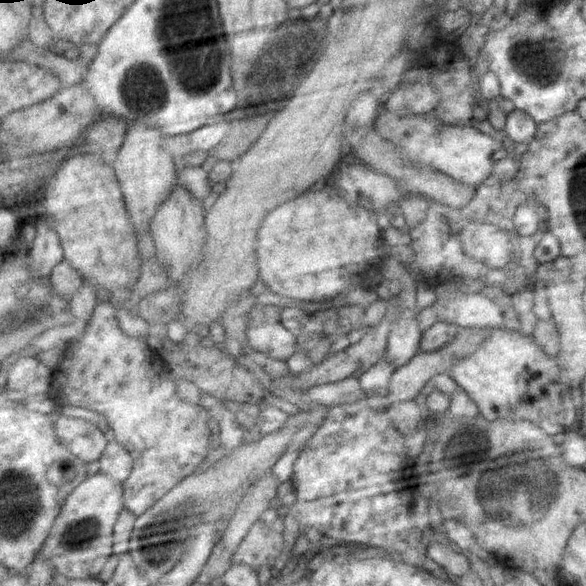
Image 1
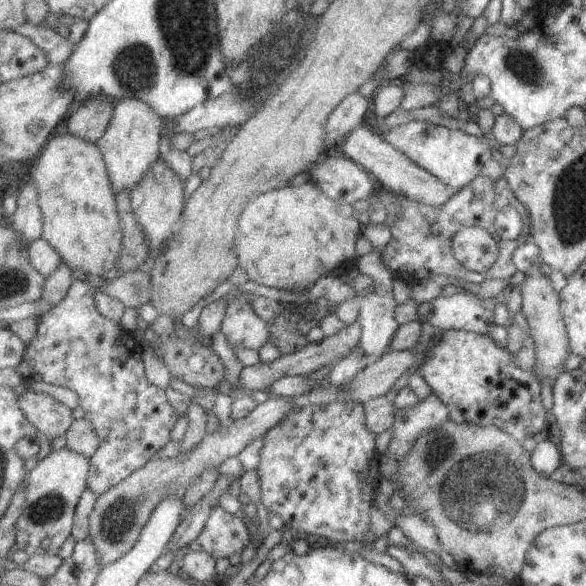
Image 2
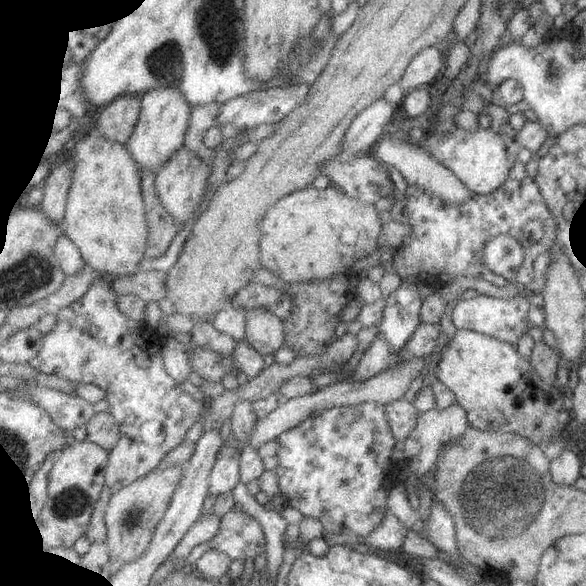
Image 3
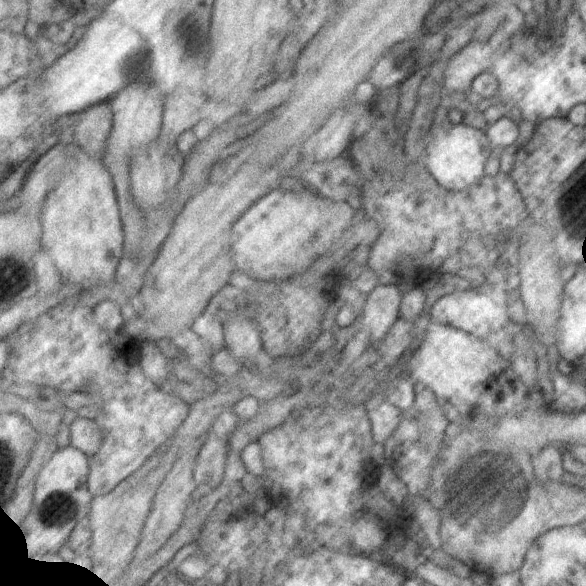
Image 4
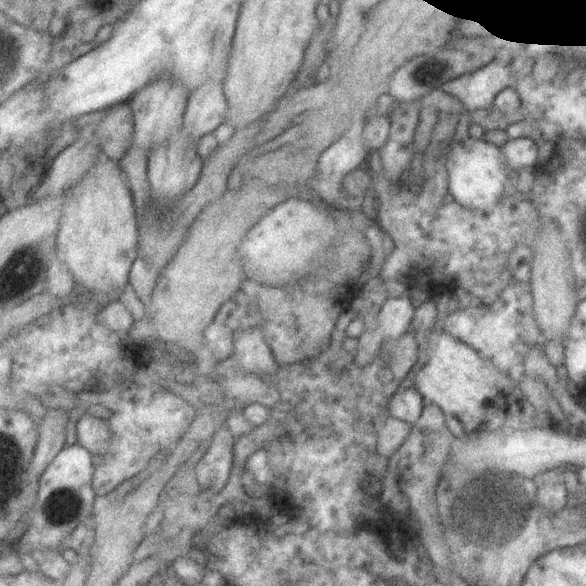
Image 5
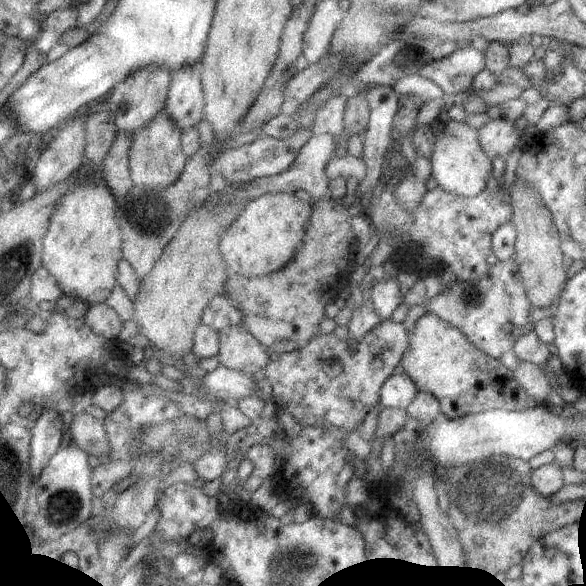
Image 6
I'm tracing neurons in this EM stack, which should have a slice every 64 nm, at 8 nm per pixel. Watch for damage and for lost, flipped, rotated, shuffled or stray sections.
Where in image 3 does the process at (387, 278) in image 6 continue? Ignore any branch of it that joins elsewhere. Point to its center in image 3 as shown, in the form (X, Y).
(402, 316)

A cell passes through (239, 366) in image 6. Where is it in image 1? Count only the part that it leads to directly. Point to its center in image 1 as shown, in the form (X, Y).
(267, 332)

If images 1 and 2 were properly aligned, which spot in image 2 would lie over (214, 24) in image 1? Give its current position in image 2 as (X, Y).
(208, 9)

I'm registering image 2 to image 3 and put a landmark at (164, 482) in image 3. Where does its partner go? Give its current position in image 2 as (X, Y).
(146, 486)

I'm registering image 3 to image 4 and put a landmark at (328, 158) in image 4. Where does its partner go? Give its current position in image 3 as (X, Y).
(354, 159)

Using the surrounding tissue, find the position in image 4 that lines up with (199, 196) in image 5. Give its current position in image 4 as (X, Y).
(182, 192)

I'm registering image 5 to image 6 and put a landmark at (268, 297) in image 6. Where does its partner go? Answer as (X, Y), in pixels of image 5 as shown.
(280, 305)

